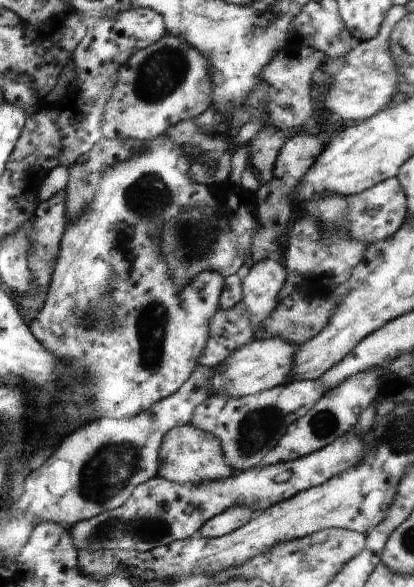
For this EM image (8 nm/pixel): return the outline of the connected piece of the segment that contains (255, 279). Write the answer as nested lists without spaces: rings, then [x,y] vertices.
[[[262,259],[255,261],[246,277],[241,280],[241,302],[246,306],[246,314],[255,330],[260,328],[262,320],[276,308],[286,278],[285,268],[280,263]]]

